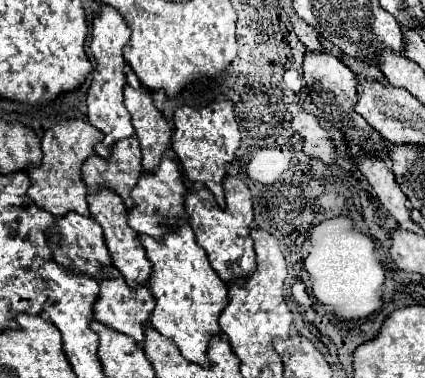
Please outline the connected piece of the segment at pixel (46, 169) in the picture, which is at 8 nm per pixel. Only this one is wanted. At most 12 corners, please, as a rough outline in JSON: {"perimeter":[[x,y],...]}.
{"perimeter":[[67,119],[41,139],[27,195],[53,215],[89,215],[81,165],[103,135]]}

